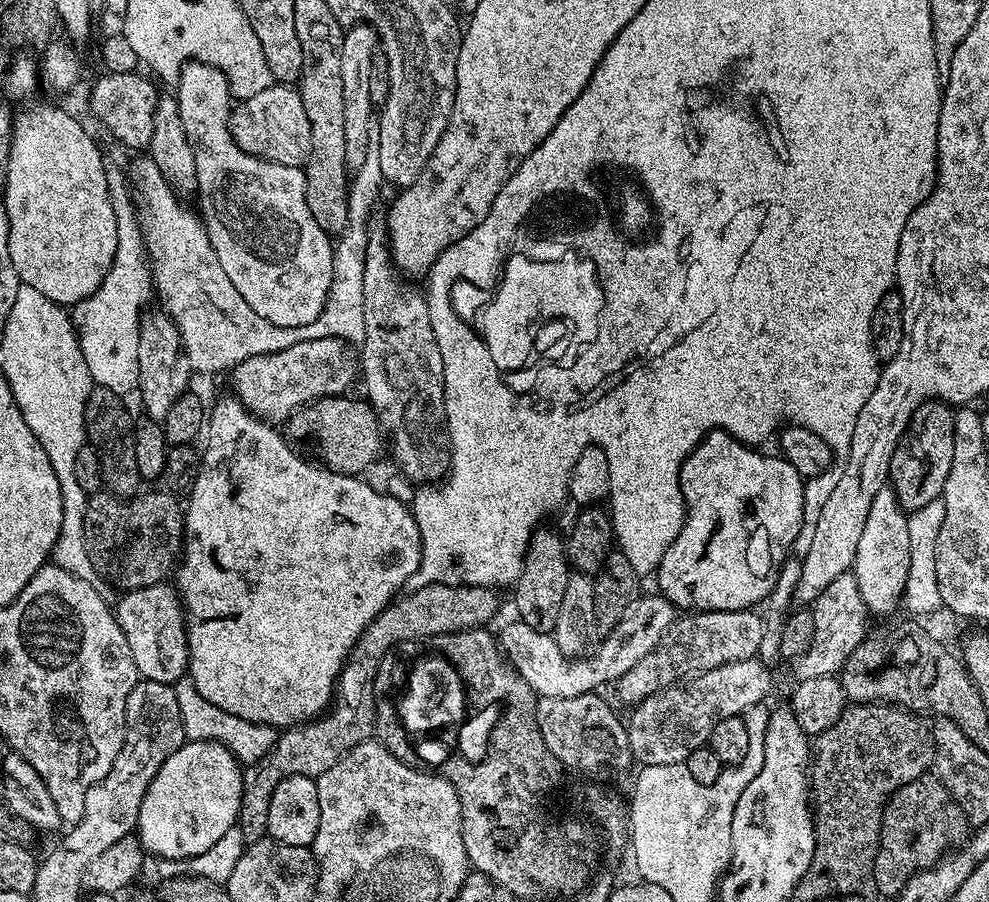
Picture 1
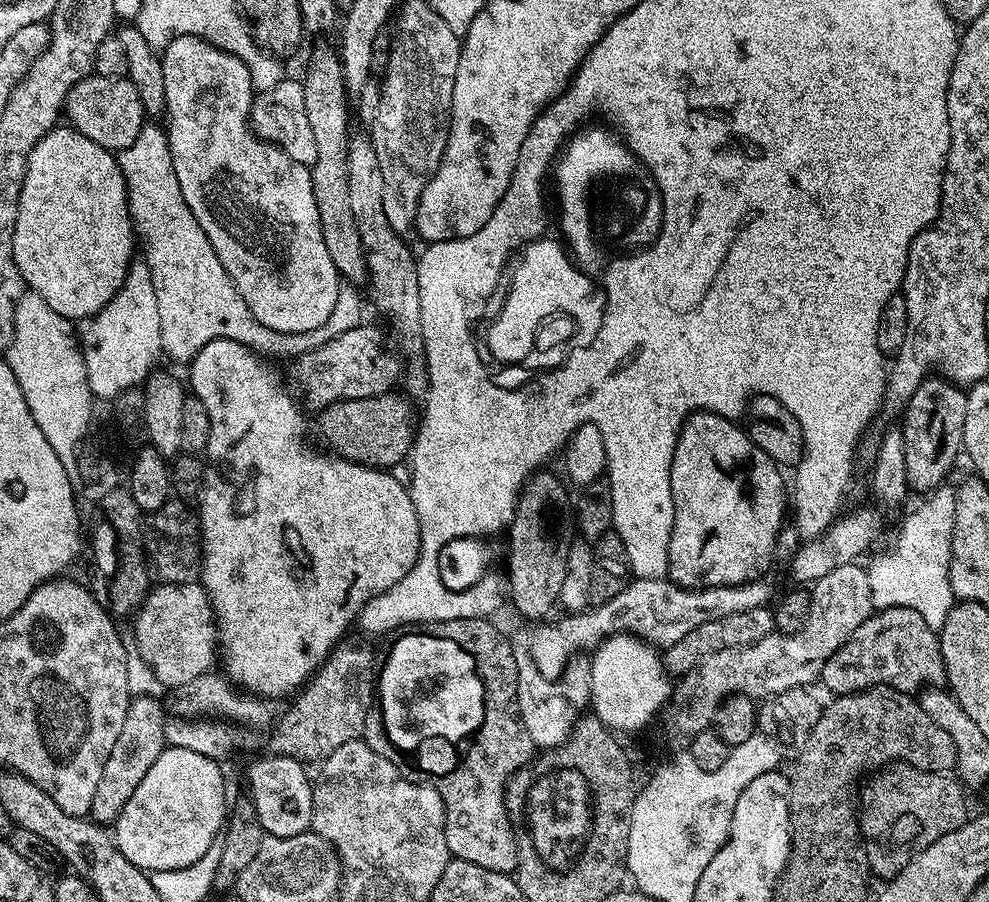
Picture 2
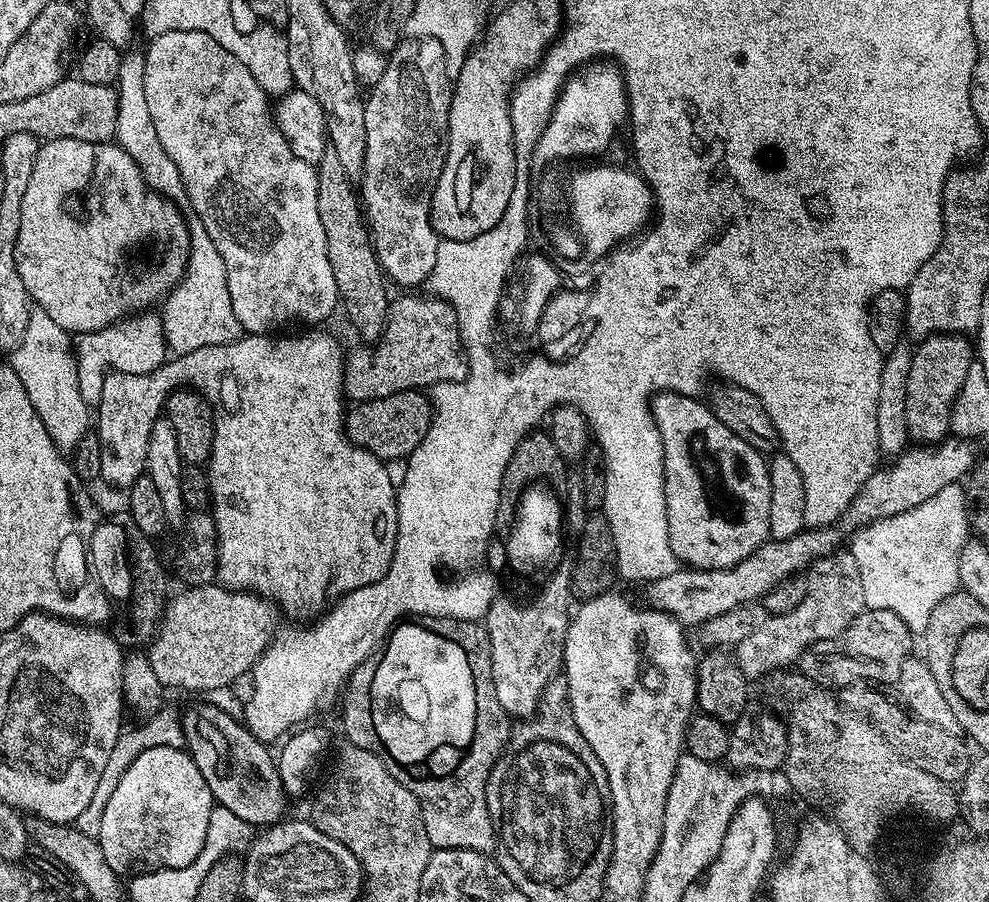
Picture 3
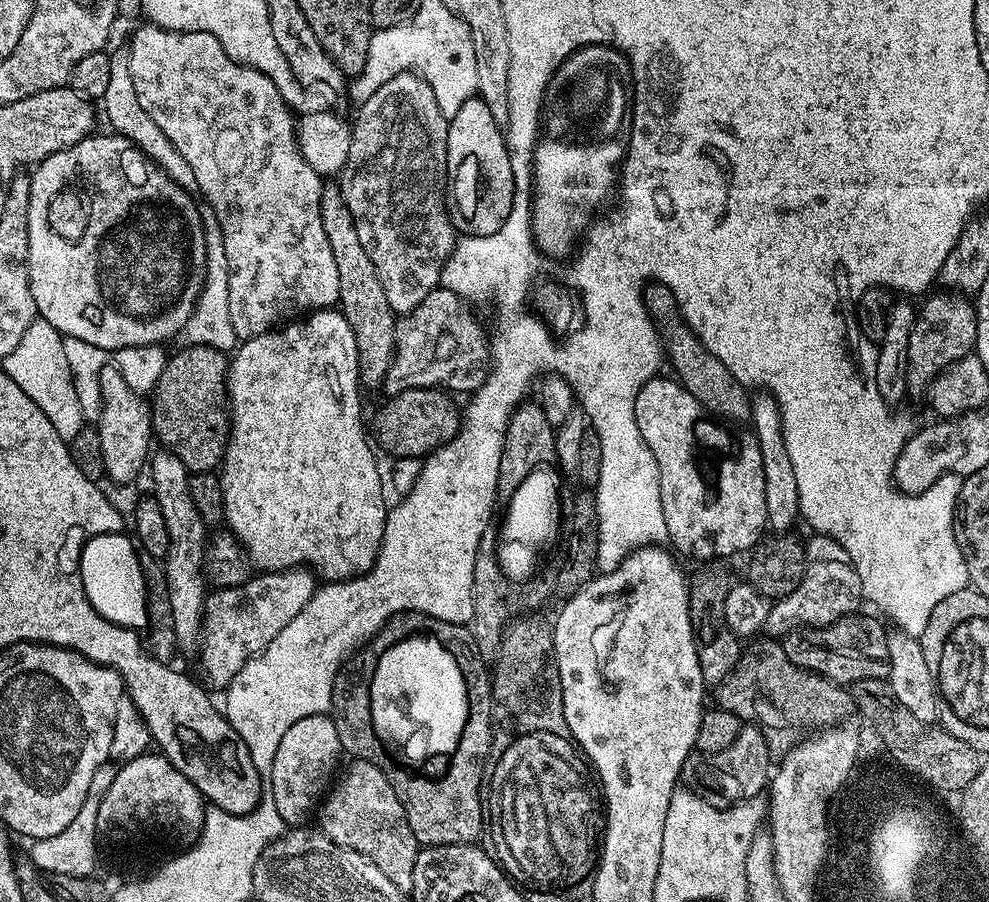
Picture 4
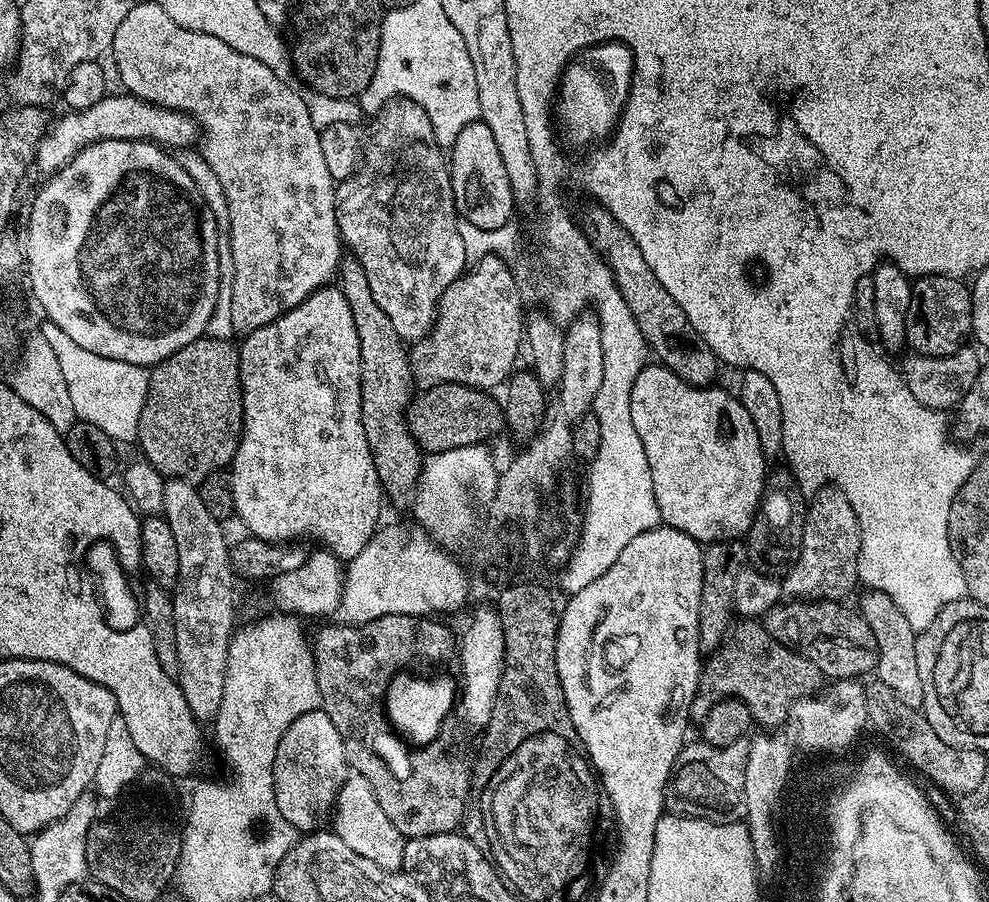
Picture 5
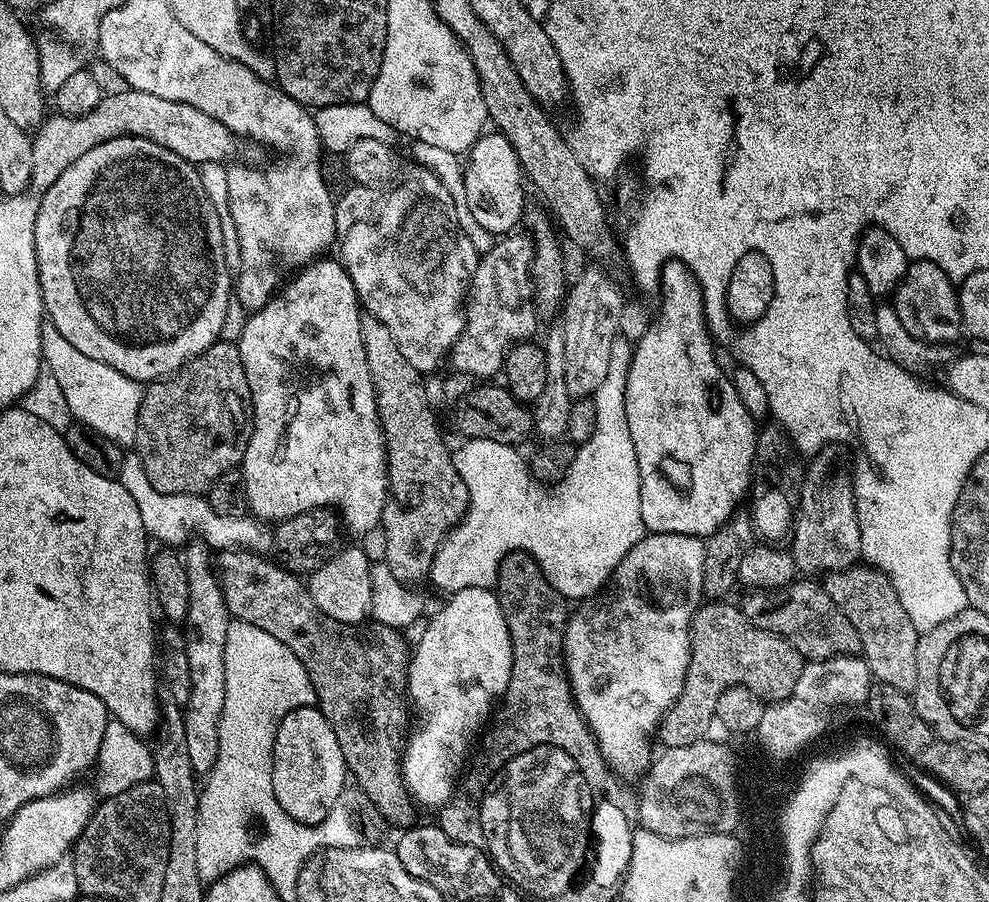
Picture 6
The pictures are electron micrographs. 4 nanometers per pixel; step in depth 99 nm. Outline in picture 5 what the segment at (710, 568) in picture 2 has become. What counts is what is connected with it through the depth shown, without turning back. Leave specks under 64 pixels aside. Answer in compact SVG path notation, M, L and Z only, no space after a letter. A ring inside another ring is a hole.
M649 362L644 365L644 369L638 374L638 378L634 378L634 386L630 390L630 422L634 426L638 438L642 438L642 450L646 450L646 462L650 462L652 481L654 482L654 498L658 502L660 519L667 527L690 534L690 538L699 540L701 545L704 546L721 542L736 542L747 537L752 530L753 522L756 521L760 511L760 502L763 500L766 491L766 471L764 472L766 459L759 445L758 433L754 430L754 423L750 420L750 415L746 412L745 406L742 406L742 402L732 392L728 393L726 389L716 387L695 388L693 384L688 384L681 376L665 368L663 364Z

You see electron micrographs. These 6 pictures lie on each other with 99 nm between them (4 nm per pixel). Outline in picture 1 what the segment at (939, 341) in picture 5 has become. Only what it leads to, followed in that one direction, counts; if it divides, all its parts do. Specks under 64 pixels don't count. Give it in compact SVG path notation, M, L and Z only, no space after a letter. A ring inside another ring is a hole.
M927 400L918 406L918 410L914 410L904 437L896 443L888 478L905 512L921 512L943 497L946 478L950 478L950 465L954 462L955 417L953 405L942 400Z

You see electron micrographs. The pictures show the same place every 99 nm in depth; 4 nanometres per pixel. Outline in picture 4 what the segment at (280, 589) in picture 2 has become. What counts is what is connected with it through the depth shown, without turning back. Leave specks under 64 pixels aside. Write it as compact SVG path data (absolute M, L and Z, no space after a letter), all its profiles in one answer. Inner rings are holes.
M339 310L309 312L299 322L288 322L275 330L266 331L253 340L243 341L235 349L228 366L228 407L232 417L232 433L228 436L228 445L218 475L226 502L224 518L227 527L236 535L257 569L264 572L282 572L286 568L308 565L317 577L335 582L363 576L374 566L390 504L389 501L384 501L384 484L380 481L380 468L376 465L375 454L372 453L373 445L366 435L365 421L364 424L360 421L360 392L362 393L362 385L354 330L350 330L350 322L346 322L343 312ZM114 366L106 367L100 375L103 406L100 418L94 427L98 438L102 438L102 462L105 477L116 484L128 484L136 476L136 464L149 459L149 449L144 449L145 436L152 431L152 410L143 395L137 394L122 378Z

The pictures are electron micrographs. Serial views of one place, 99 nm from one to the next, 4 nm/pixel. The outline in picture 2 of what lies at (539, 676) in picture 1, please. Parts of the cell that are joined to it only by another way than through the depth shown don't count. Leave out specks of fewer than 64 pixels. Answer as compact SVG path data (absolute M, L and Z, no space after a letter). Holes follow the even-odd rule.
M667 578L631 579L610 601L595 605L580 613L564 616L566 628L576 628L576 638L568 630L558 626L541 625L530 640L529 657L548 680L558 681L572 650L580 647L586 652L595 649L612 635L629 634L659 649L666 649L681 641L691 630L705 622L718 621L746 610L765 607L770 601L770 588L765 579L734 587L682 588Z

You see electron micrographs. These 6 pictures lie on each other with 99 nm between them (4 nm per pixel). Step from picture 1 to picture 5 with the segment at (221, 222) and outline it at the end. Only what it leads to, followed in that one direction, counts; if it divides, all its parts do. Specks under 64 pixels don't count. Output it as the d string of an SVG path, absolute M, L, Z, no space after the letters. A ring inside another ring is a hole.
M138 2L130 10L130 14L122 18L122 26L118 26L118 34L114 34L110 59L116 63L116 72L124 83L122 88L125 93L132 93L138 99L148 100L158 107L184 112L199 124L202 139L199 141L198 151L206 158L206 162L210 162L210 170L218 174L218 182L222 182L222 190L230 214L230 250L234 254L234 286L232 287L234 298L230 302L230 314L234 318L236 329L251 330L266 326L279 318L282 313L289 312L291 308L297 308L310 294L331 285L342 259L340 227L336 224L337 181L333 180L329 168L326 167L326 158L322 156L321 129L318 124L316 128L307 102L291 88L293 85L287 80L278 78L278 74L274 74L270 66L262 66L258 58L250 58L250 54L242 54L226 46L222 38L214 38L210 34L198 34L194 30L186 30L178 26L178 22L174 22L174 18L170 18L170 14L166 14L166 10L162 10L162 6L158 6L155 2L148 2L148 4Z

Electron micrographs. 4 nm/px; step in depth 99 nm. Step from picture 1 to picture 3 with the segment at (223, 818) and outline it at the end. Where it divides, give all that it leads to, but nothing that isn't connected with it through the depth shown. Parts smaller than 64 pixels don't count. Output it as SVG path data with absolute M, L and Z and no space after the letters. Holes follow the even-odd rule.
M183 747L144 749L122 774L102 810L98 843L106 862L118 874L185 868L198 858L213 815L210 786Z

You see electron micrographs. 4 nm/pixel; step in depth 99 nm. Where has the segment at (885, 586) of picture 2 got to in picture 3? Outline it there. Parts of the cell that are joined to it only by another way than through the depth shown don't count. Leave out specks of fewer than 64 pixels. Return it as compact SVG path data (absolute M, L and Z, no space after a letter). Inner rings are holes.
M952 484L946 490L938 490L938 494L922 502L922 506L894 514L885 520L873 520L857 532L860 533L853 538L850 551L854 562L858 562L865 605L868 608L890 610L898 614L902 622L906 622L912 633L924 633L926 626L930 626L930 614L934 606L938 606L942 598L954 594L960 588L958 562L970 538L970 501L967 491L960 484Z

